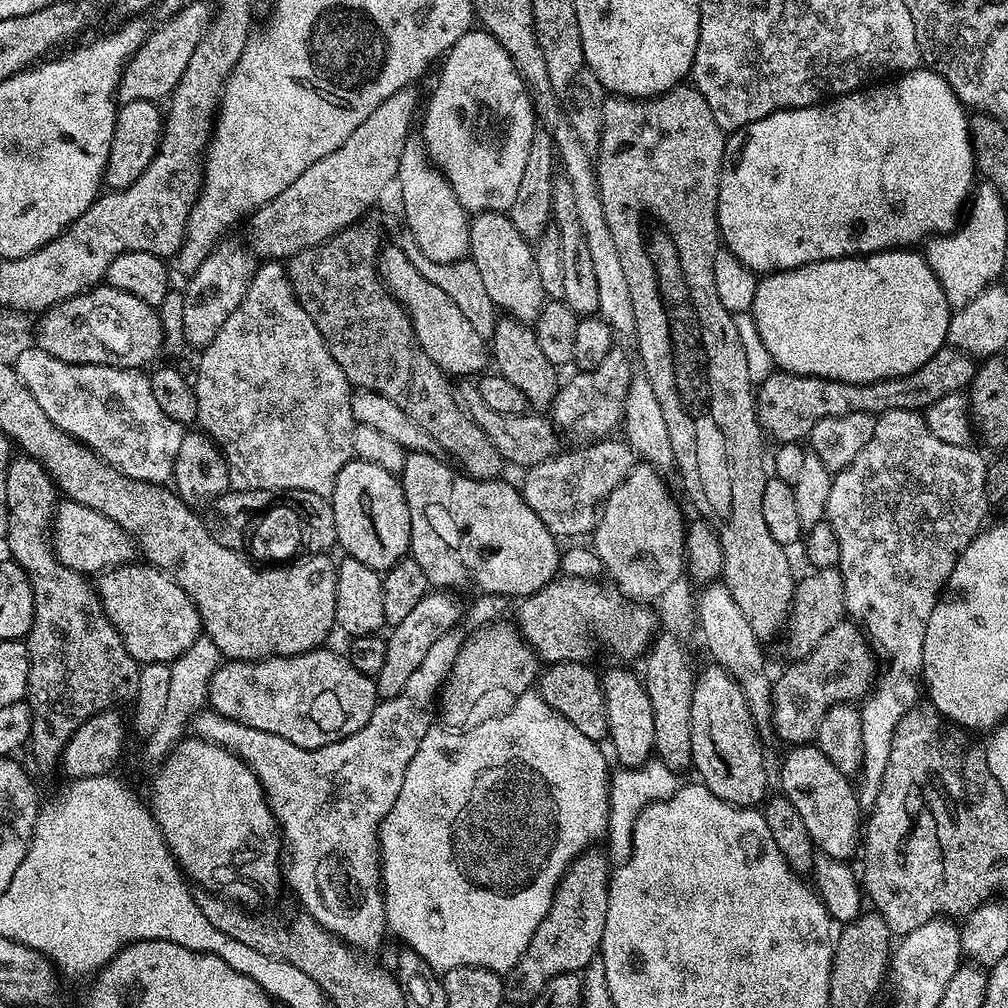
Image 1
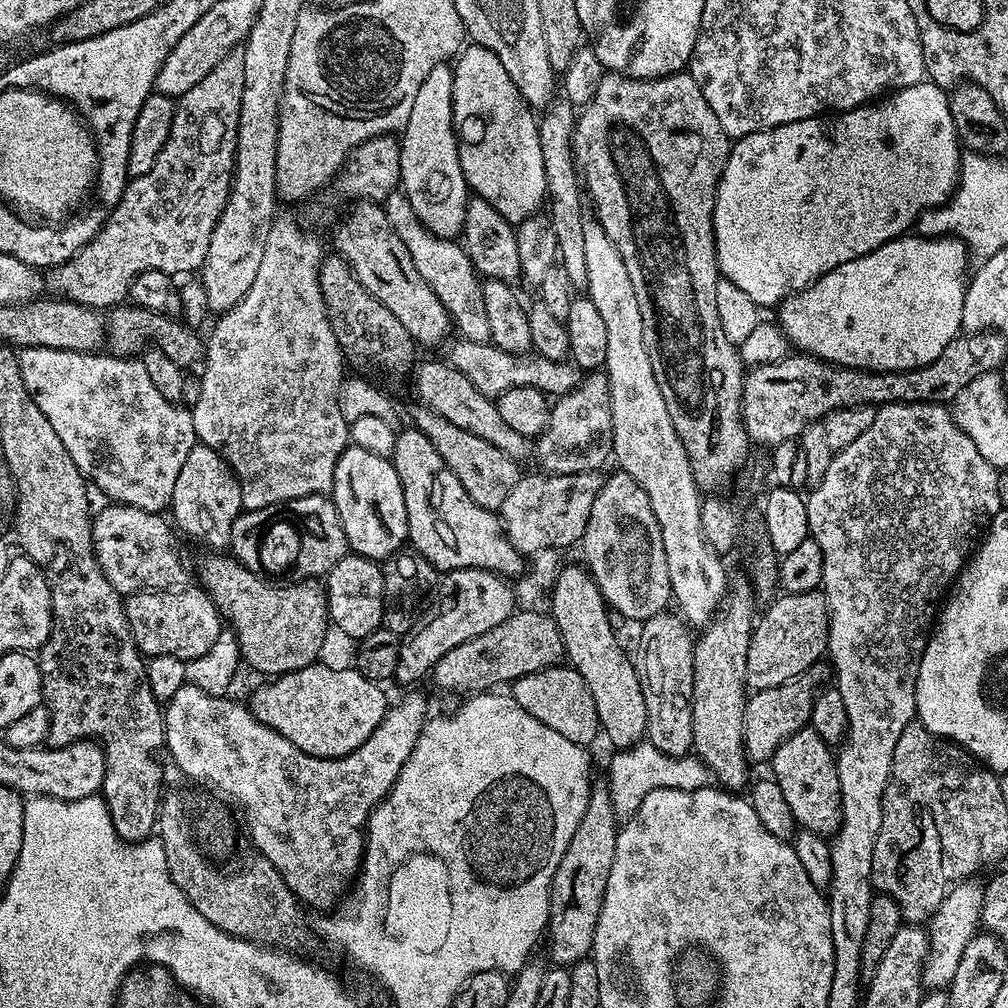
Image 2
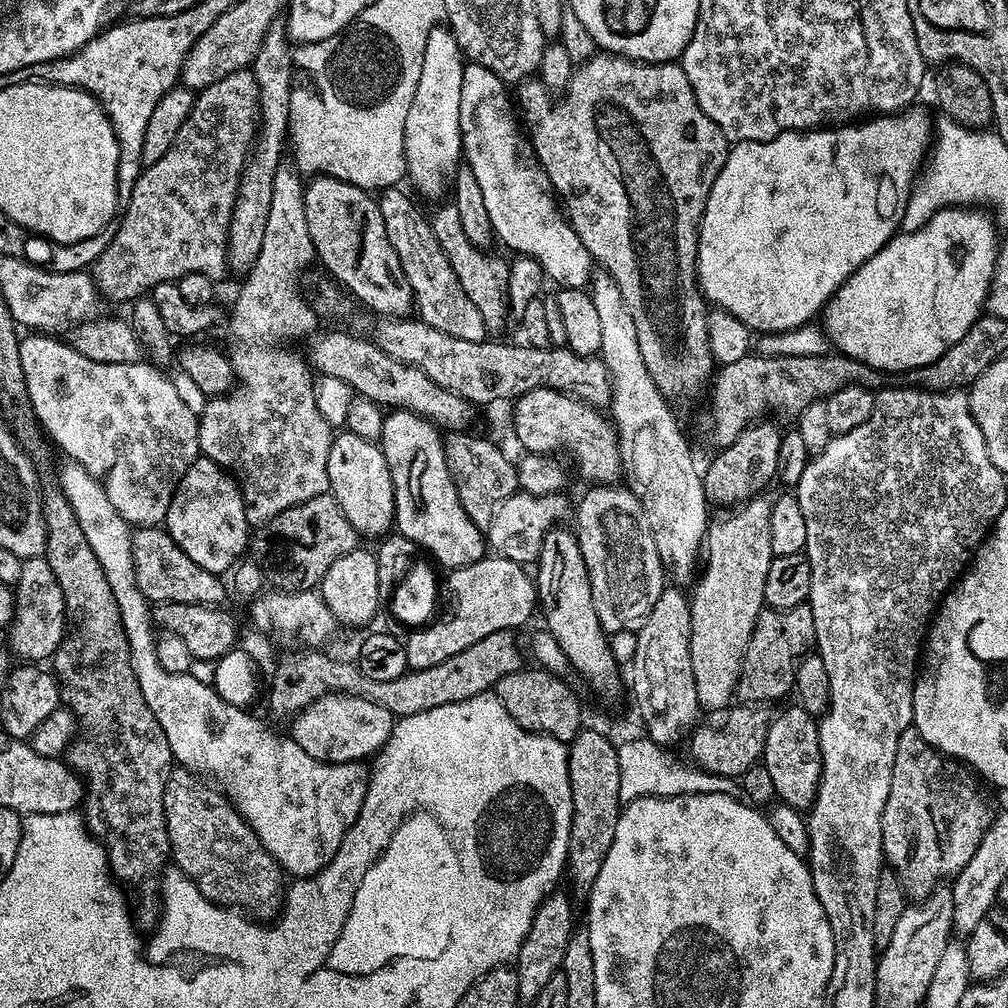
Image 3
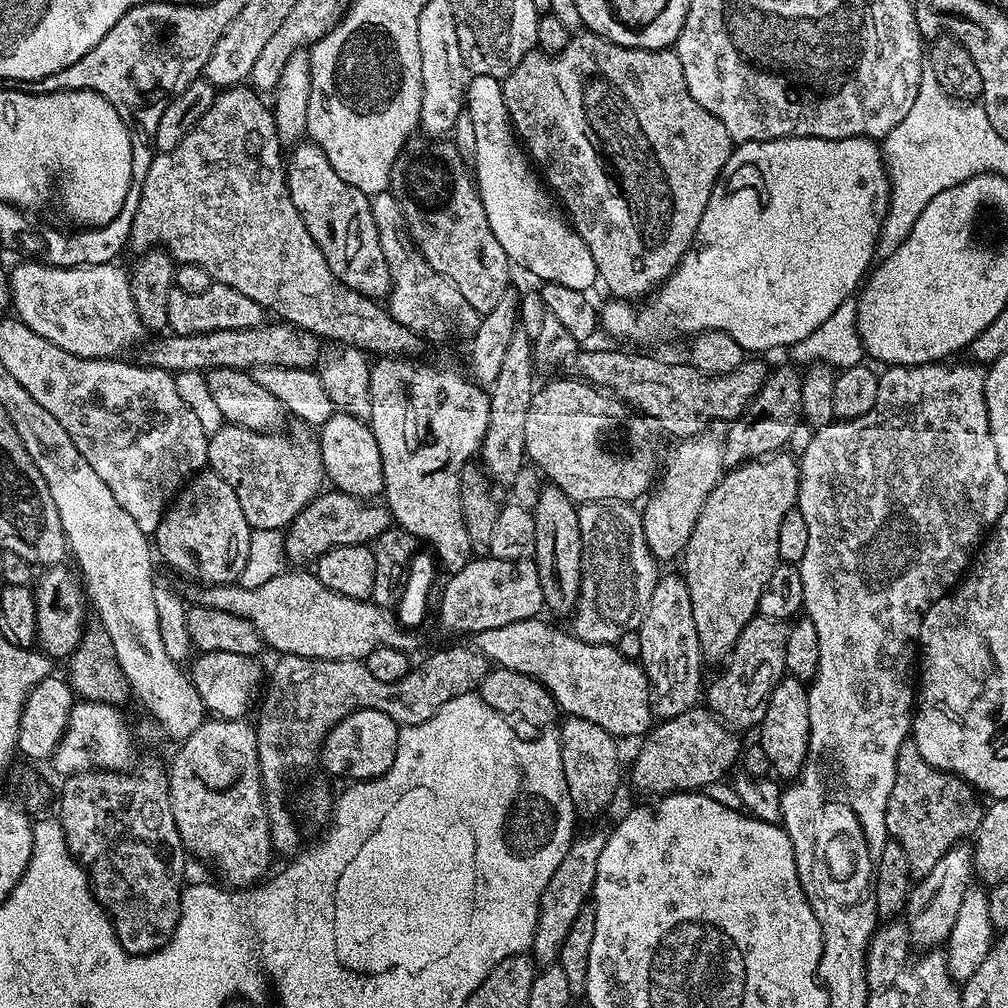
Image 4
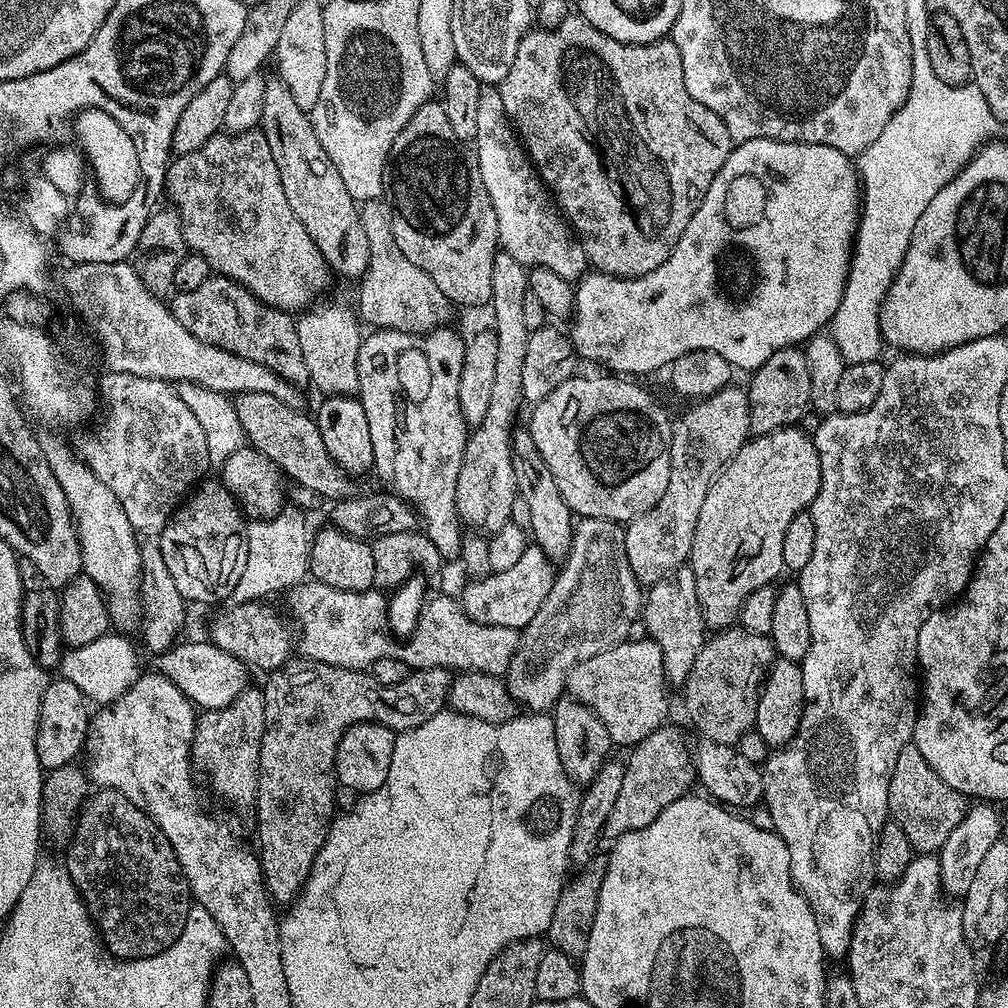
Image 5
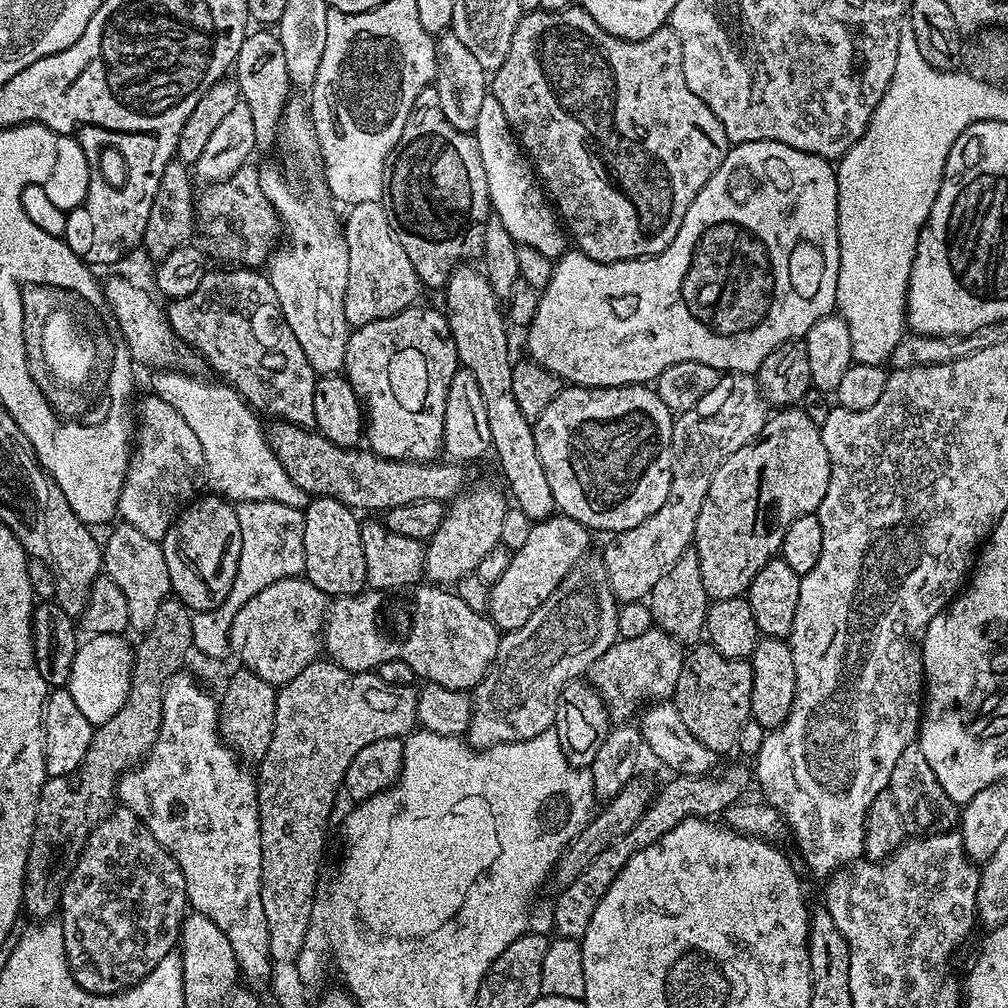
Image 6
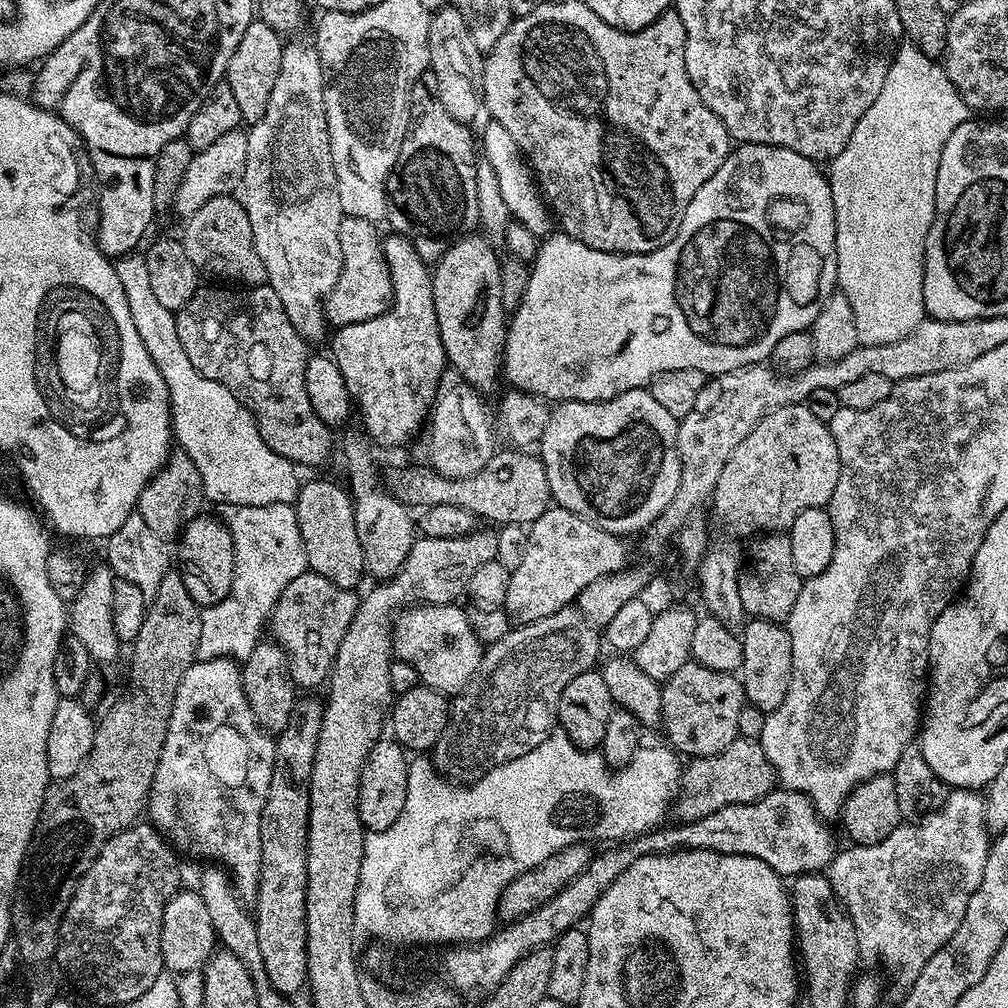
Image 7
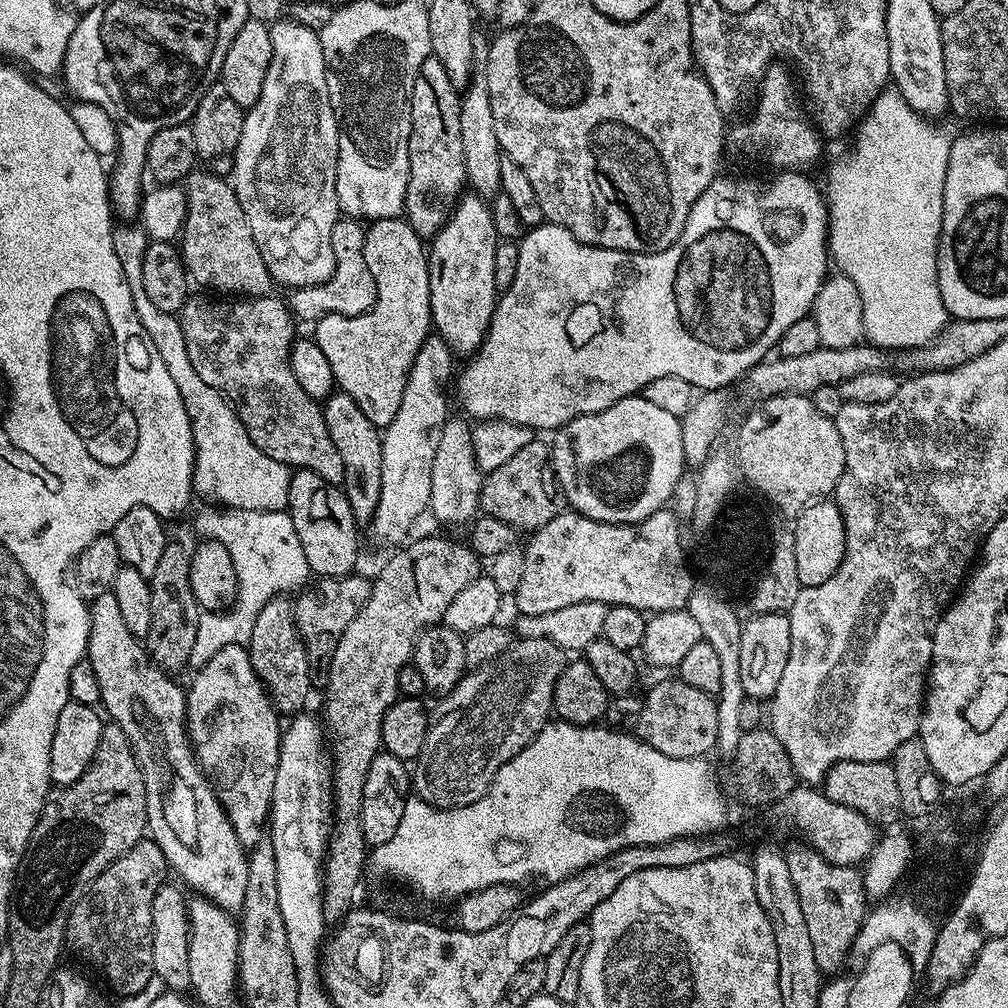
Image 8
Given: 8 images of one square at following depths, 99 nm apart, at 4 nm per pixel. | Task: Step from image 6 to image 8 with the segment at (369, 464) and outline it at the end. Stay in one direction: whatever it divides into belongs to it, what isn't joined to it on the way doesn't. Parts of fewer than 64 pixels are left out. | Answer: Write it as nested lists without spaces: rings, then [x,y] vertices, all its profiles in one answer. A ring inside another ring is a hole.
[[[534,438],[502,466],[487,473],[481,486],[479,511],[485,516],[498,518],[498,522],[506,522],[524,534],[546,526],[550,518],[558,515],[562,511],[562,493],[552,469],[549,445],[545,441],[543,444],[540,438]]]

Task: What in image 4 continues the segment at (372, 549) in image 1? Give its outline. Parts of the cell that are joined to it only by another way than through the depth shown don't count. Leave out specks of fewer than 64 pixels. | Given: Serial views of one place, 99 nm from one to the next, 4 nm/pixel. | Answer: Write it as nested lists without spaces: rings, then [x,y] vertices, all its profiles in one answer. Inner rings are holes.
[[[336,410],[326,423],[319,425],[318,432],[320,457],[327,483],[335,491],[345,492],[359,500],[371,501],[379,497],[384,490],[382,454],[378,454],[378,441],[374,439],[371,423]]]

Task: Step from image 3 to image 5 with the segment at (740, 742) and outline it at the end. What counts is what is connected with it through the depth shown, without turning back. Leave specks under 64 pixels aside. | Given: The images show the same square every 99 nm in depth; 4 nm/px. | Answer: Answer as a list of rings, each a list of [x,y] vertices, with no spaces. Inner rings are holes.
[[[662,726],[654,730],[642,742],[631,749],[628,760],[623,761],[624,775],[622,787],[619,788],[618,798],[614,808],[606,818],[603,835],[615,838],[630,830],[642,830],[642,826],[650,826],[670,802],[678,802],[678,798],[689,795],[691,784],[696,780],[694,756],[691,751],[684,749],[684,736],[676,728]]]

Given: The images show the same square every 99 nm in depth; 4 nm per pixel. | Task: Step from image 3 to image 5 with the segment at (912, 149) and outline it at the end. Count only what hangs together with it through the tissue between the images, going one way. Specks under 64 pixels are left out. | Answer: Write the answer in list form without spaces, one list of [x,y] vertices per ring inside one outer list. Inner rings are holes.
[[[748,140],[744,144],[736,144],[726,158],[722,170],[710,182],[710,190],[706,190],[706,198],[702,198],[702,206],[690,218],[690,226],[682,230],[682,238],[674,246],[670,258],[662,262],[650,274],[641,276],[607,276],[604,272],[589,271],[575,285],[576,307],[574,321],[576,325],[570,331],[572,347],[575,355],[582,361],[597,360],[601,369],[625,378],[644,378],[647,372],[667,369],[682,354],[690,354],[694,350],[710,350],[714,354],[722,354],[733,369],[748,368],[755,370],[774,354],[774,350],[803,345],[821,331],[820,328],[831,321],[833,314],[842,302],[844,287],[848,281],[848,266],[852,262],[852,249],[856,239],[856,227],[860,224],[860,206],[862,194],[859,187],[857,169],[853,157],[842,154],[842,150],[834,150],[834,146],[818,146],[817,144],[791,144],[781,140]]]

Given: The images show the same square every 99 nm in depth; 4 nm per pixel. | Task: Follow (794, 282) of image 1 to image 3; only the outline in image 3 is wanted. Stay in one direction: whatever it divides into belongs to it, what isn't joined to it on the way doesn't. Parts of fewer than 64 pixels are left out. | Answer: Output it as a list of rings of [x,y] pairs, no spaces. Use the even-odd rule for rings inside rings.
[[[961,206],[938,210],[918,230],[900,232],[893,236],[891,240],[886,242],[886,246],[882,246],[882,250],[878,250],[878,254],[874,254],[874,258],[862,262],[862,266],[858,266],[858,270],[854,270],[854,274],[850,274],[847,282],[829,298],[828,305],[823,308],[822,321],[824,320],[824,324],[822,323],[822,331],[827,336],[829,345],[839,355],[854,358],[858,362],[871,368],[877,368],[885,374],[891,374],[891,372],[907,374],[913,372],[915,368],[930,366],[930,362],[942,358],[942,354],[946,354],[946,350],[950,350],[950,346],[954,346],[954,342],[958,342],[958,338],[962,338],[962,334],[966,334],[970,330],[970,326],[974,326],[976,319],[985,311],[988,291],[992,288],[996,259],[1000,253],[1001,237],[996,236],[996,232],[998,233],[997,225],[985,209],[979,206]]]

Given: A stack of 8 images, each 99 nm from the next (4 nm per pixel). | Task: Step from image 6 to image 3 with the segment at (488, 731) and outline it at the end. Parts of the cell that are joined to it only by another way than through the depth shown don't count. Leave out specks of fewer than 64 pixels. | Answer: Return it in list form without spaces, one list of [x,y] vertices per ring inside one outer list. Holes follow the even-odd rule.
[[[597,484],[587,490],[589,492],[581,498],[580,505],[577,508],[575,505],[574,508],[574,531],[578,538],[578,546],[582,550],[582,558],[586,562],[590,594],[594,594],[594,610],[598,613],[600,625],[609,634],[616,631],[639,630],[650,610],[654,610],[654,602],[658,602],[666,587],[664,563],[660,561],[658,546],[654,546],[650,522],[642,510],[642,502],[638,502],[638,498],[628,487]]]

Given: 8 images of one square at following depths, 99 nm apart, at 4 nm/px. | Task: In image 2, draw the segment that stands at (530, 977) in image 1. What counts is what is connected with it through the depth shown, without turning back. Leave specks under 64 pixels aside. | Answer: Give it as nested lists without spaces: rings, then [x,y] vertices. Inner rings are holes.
[[[600,782],[593,783],[592,793],[586,802],[586,814],[582,814],[582,822],[578,822],[578,830],[574,830],[574,838],[570,838],[570,846],[566,846],[566,854],[562,854],[562,862],[558,862],[558,870],[552,879],[546,944],[548,940],[548,952],[552,955],[553,965],[571,966],[591,953],[598,914],[602,910],[602,898],[606,894],[606,882],[610,879],[610,866],[614,866],[614,846],[619,833],[620,824],[614,814],[614,805],[610,803],[607,787]]]

